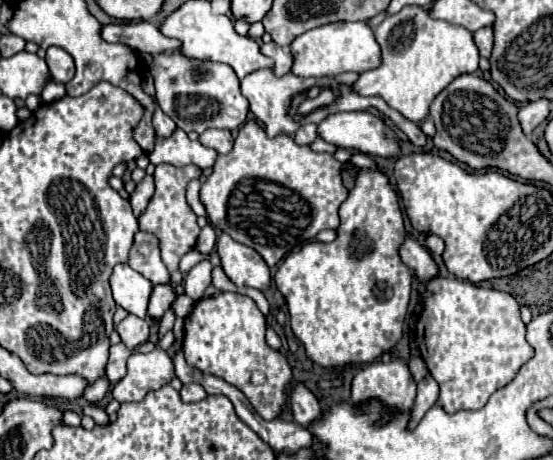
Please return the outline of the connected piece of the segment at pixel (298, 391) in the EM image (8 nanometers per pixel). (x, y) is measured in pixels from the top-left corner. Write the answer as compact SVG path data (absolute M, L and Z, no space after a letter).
M301 383L291 389L289 405L291 405L295 421L303 427L309 427L309 421L313 421L313 417L317 417L317 413L321 413L317 397Z

